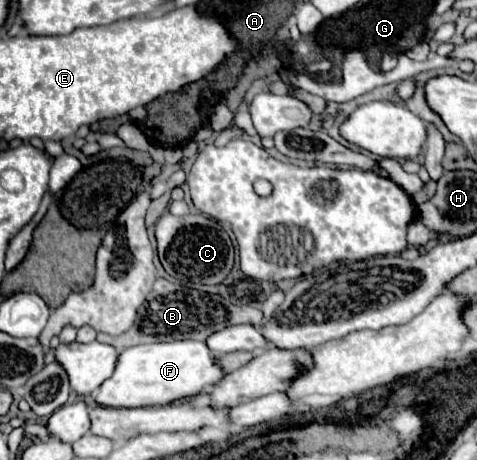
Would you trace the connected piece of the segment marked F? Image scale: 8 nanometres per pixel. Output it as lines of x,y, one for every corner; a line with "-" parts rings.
171,341
149,343
123,349
117,357
115,371
105,379
93,399
105,407
149,407
167,405
181,397
203,393
223,377
221,367
215,363
209,347
203,341

